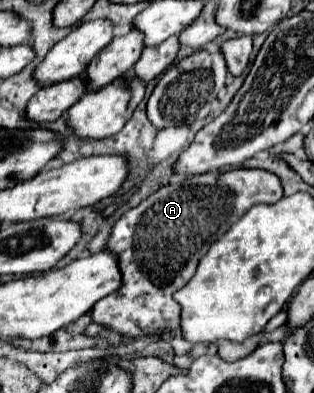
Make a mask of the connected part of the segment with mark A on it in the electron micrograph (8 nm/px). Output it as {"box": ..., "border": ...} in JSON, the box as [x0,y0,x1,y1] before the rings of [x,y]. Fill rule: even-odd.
{"box":[93,169,283,337],"border":[[[263,169],[203,173],[161,187],[157,193],[141,201],[135,209],[123,213],[123,217],[115,223],[107,249],[119,255],[123,285],[113,295],[101,299],[97,307],[93,307],[93,321],[119,331],[121,335],[133,335],[133,337],[151,335],[151,333],[161,335],[177,329],[181,323],[181,305],[173,299],[173,293],[179,291],[195,275],[197,263],[209,251],[211,243],[215,243],[233,223],[237,223],[255,203],[277,203],[281,197],[283,197],[283,189],[279,177]]]}

